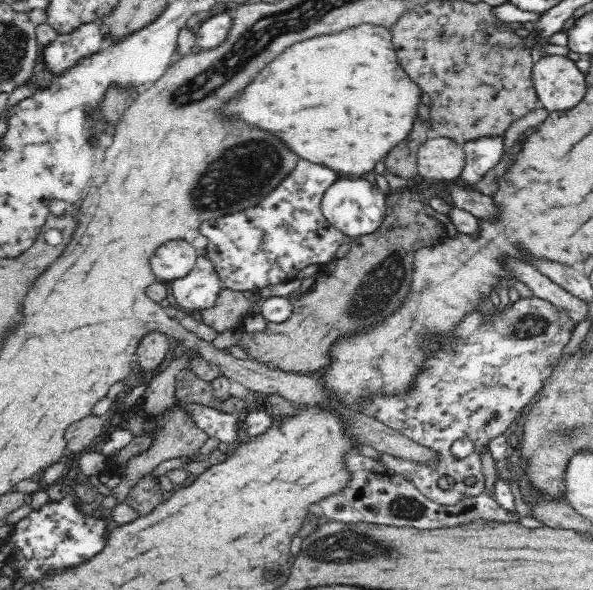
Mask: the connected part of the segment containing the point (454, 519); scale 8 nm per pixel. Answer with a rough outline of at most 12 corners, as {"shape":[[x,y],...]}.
{"shape":[[345,454],[348,485],[319,502],[345,524],[419,530],[519,522],[493,496],[443,506],[380,461]]}

